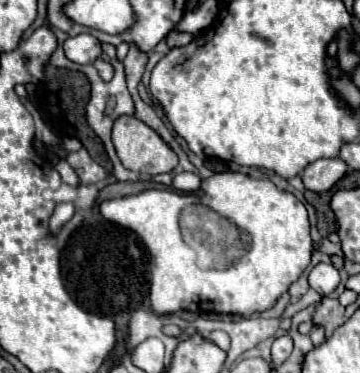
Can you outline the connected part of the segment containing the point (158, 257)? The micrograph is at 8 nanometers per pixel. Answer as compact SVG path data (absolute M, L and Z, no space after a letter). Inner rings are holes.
M225 171L201 183L203 203L227 217L253 237L251 249L229 269L203 271L195 265L195 251L189 249L179 231L179 213L187 205L187 195L169 189L149 189L137 195L107 199L99 205L101 215L125 229L135 231L151 255L151 307L155 313L211 311L251 317L271 309L287 293L289 285L307 269L313 253L307 209L293 193L279 191L271 181L257 181L240 172Z

